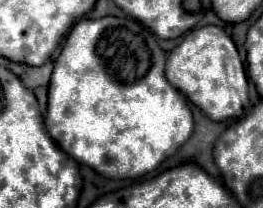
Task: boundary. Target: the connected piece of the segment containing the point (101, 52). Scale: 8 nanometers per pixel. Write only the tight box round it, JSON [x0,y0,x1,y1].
[45,17,193,179]

